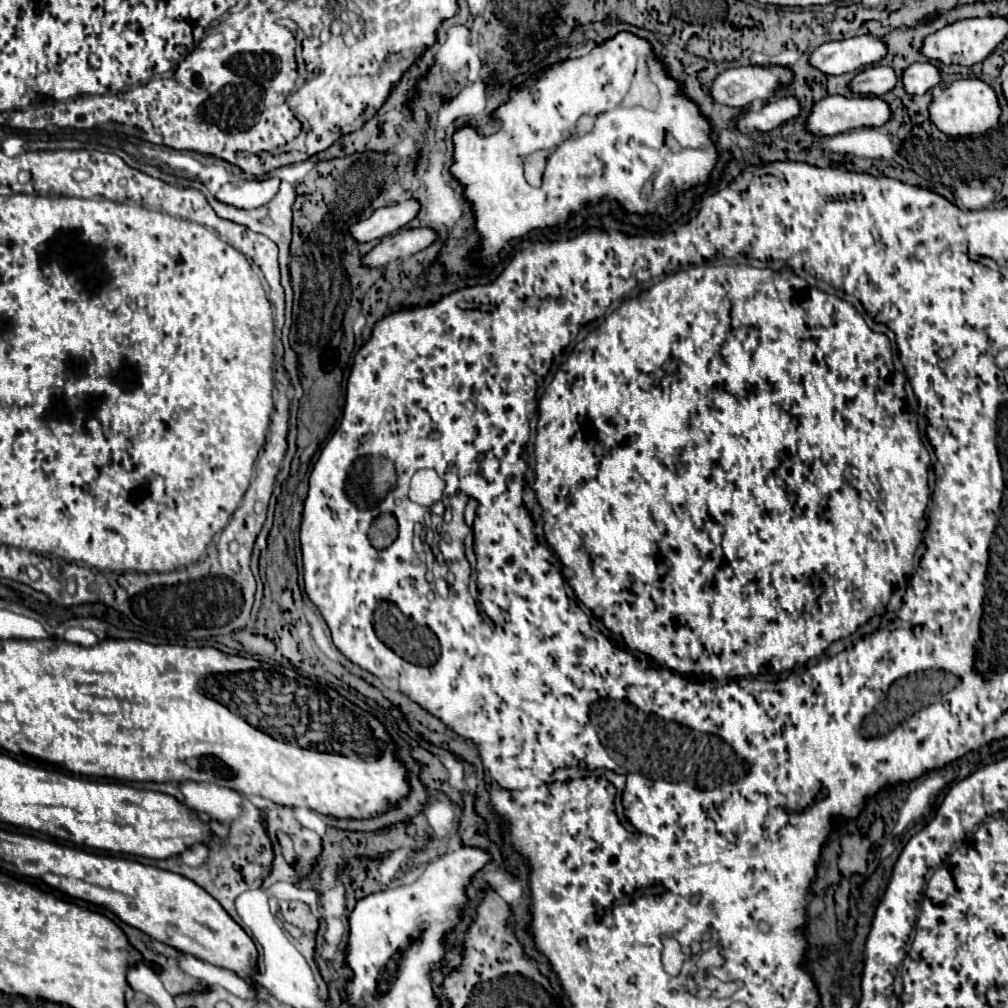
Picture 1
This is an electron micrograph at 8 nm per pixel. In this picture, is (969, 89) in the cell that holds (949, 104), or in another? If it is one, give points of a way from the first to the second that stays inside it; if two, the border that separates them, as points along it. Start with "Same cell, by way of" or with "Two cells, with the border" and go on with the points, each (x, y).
Same cell, by way of (959, 98)

